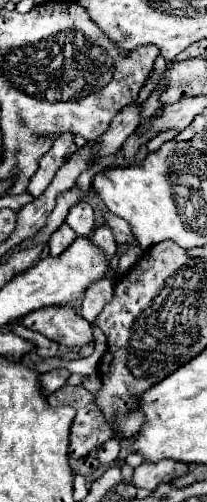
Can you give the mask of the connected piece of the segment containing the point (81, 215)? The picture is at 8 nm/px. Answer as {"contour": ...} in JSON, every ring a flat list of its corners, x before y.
{"contour":[[81,200,79,204,75,204,75,206,69,210,65,222,67,222,79,236,91,236,91,234,95,232,95,210,91,208,91,204,87,204,87,202]]}

